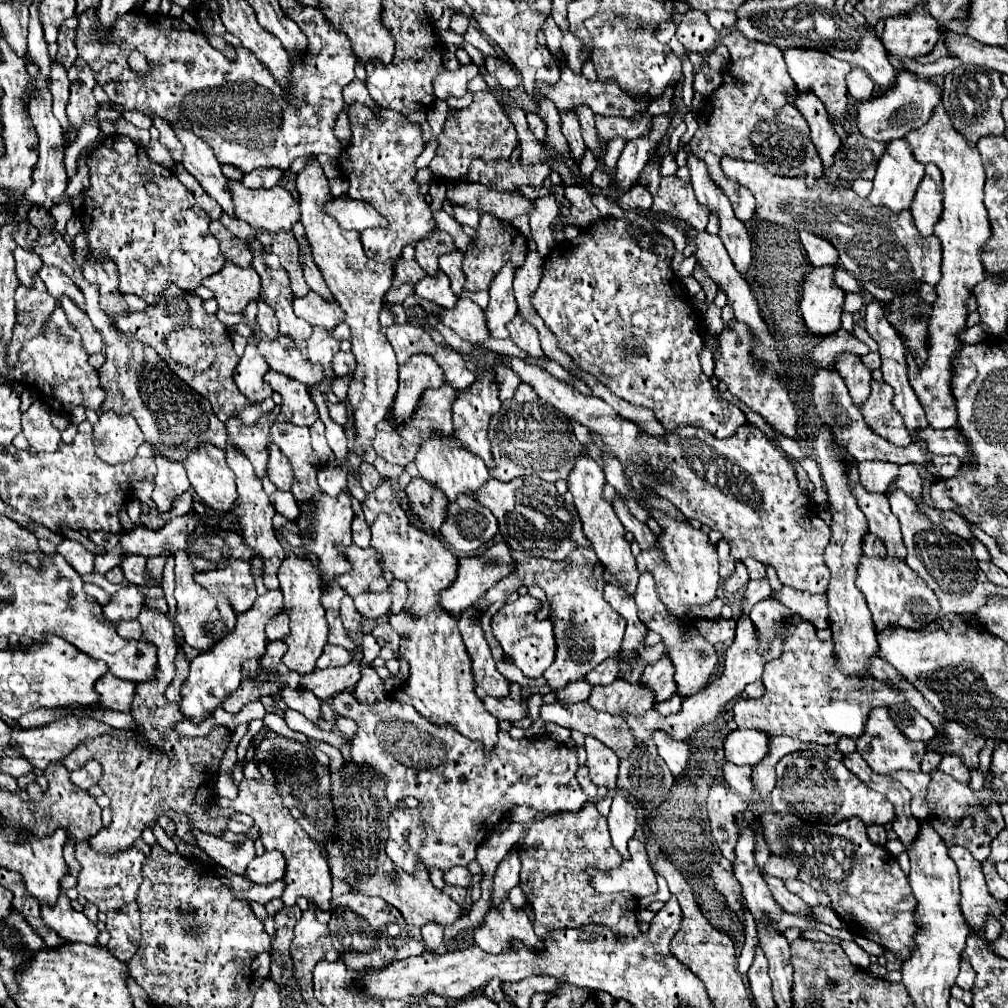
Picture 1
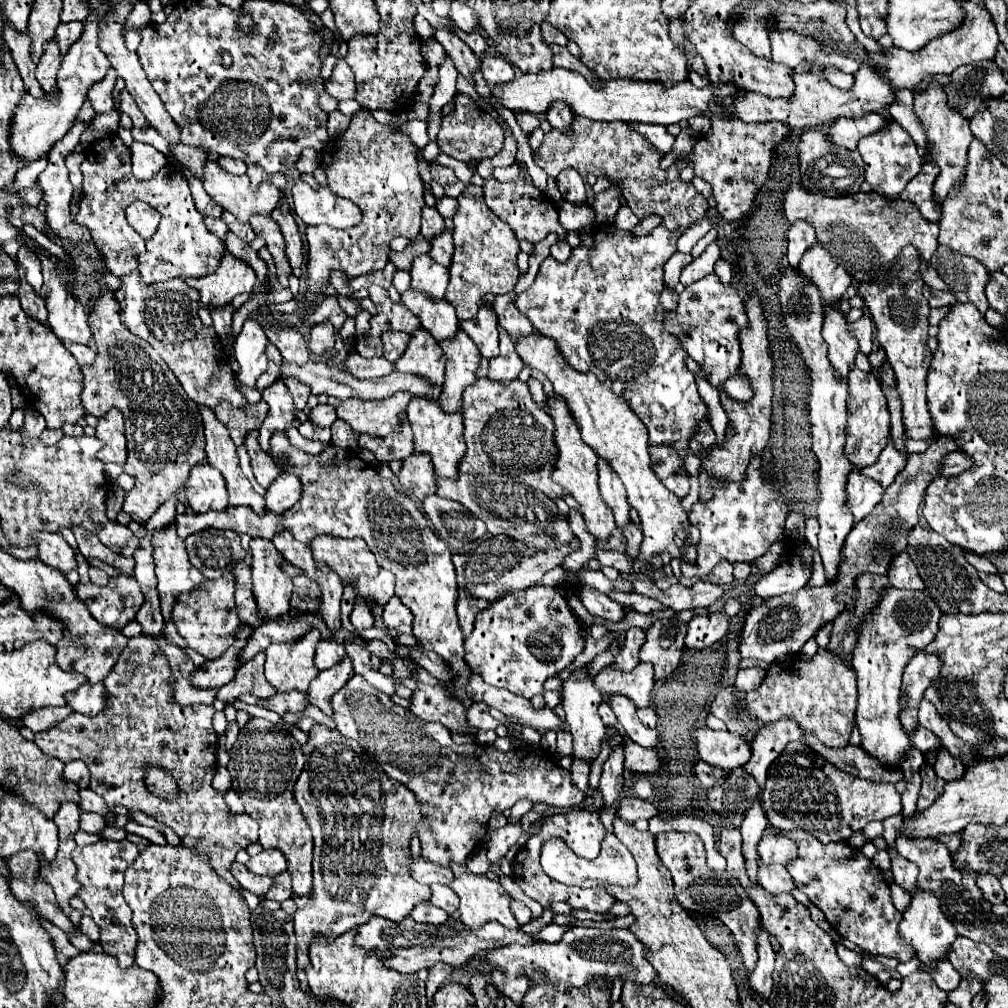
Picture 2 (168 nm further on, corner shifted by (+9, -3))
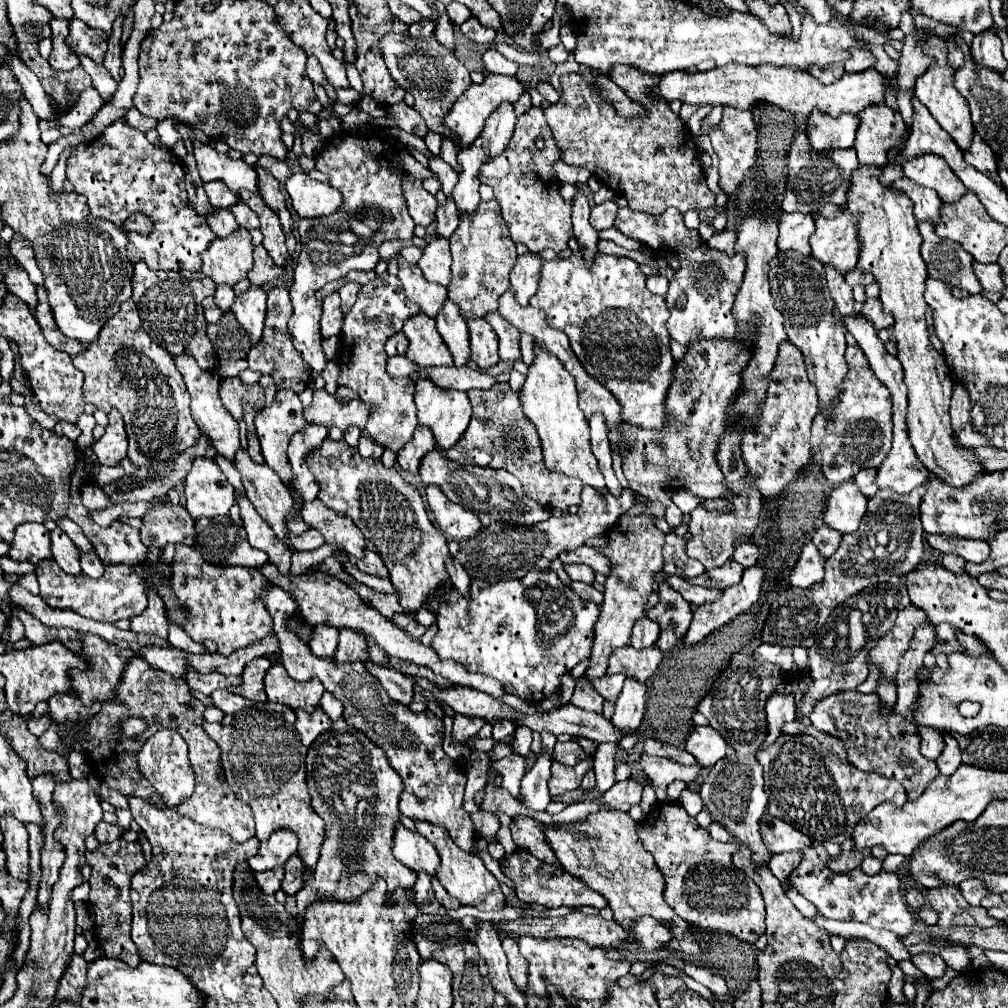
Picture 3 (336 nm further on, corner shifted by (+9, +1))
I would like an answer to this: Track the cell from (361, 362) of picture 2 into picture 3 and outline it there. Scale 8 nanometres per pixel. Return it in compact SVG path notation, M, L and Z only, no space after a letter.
M393 356L387 360L387 372L395 378L407 378L407 376L413 376L415 372L419 372L419 366L411 364L411 360L407 360L407 356Z

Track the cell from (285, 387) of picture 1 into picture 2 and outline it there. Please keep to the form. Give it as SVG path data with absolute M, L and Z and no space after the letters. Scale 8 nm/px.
M281 378L263 390L263 400L269 404L269 412L259 428L259 444L267 452L269 436L275 430L289 430L293 426L299 426L307 420L307 416L295 408L291 394L287 392L287 386L283 384Z

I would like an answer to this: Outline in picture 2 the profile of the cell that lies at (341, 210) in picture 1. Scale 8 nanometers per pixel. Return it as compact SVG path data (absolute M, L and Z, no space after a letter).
M295 180L291 194L293 194L293 212L305 224L353 228L361 222L361 210L351 200L333 194L329 186L313 190L305 182Z

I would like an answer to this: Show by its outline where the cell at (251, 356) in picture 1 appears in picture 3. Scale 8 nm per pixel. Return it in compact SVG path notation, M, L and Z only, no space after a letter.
M249 286L247 292L239 294L231 304L231 312L239 320L239 324L249 332L251 344L257 344L263 336L263 322L265 322L265 306L267 294L261 286Z

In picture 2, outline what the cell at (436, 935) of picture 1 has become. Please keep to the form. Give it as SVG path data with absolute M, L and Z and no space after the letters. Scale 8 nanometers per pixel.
M419 904L419 906L415 906L413 912L411 912L411 916L417 922L435 924L435 926L441 926L447 920L447 914L443 910L439 910L437 906L433 906L433 904Z

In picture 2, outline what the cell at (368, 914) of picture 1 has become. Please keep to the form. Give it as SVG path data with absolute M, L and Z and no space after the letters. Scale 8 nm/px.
M371 916L369 922L353 928L355 932L355 942L365 948L365 952L379 952L379 954L389 954L389 958L383 958L387 968L395 968L401 974L415 974L421 968L431 968L437 960L443 960L451 964L453 968L461 968L469 964L475 956L481 956L489 948L497 948L503 944L531 944L535 940L547 940L547 942L559 942L563 932L567 932L565 926L549 924L545 926L539 934L529 936L521 930L509 930L503 928L499 922L487 922L479 930L469 930L463 924L455 922L449 918L441 926L431 926L431 924L419 924L411 916L407 916L403 922L391 922L381 916Z

